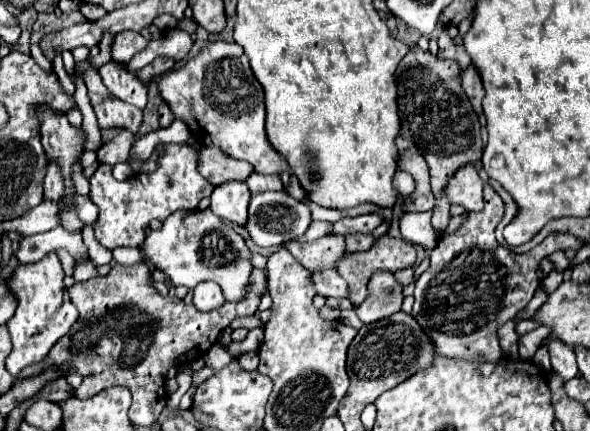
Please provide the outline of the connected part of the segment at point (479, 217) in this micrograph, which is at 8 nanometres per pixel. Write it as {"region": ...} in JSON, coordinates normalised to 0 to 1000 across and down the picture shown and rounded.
{"region":[[[822,432],[822,483],[815,492],[795,492],[792,515],[775,538],[741,561],[741,571],[731,585],[731,617],[703,654],[703,682],[700,682],[703,710],[697,729],[737,794],[741,821],[802,840],[815,868],[832,868],[832,858],[839,858],[839,849],[846,845],[849,803],[846,803],[842,766],[859,742],[873,738],[876,724],[886,719],[903,691],[903,677],[914,664],[914,640],[910,640],[914,608],[927,599],[934,585],[968,571],[968,548],[951,543],[951,538],[934,538],[914,571],[907,571],[903,580],[890,589],[873,589],[869,580],[853,575],[839,552],[839,529],[846,510],[853,506],[853,487],[856,487],[856,473],[849,455],[832,432]]]}

